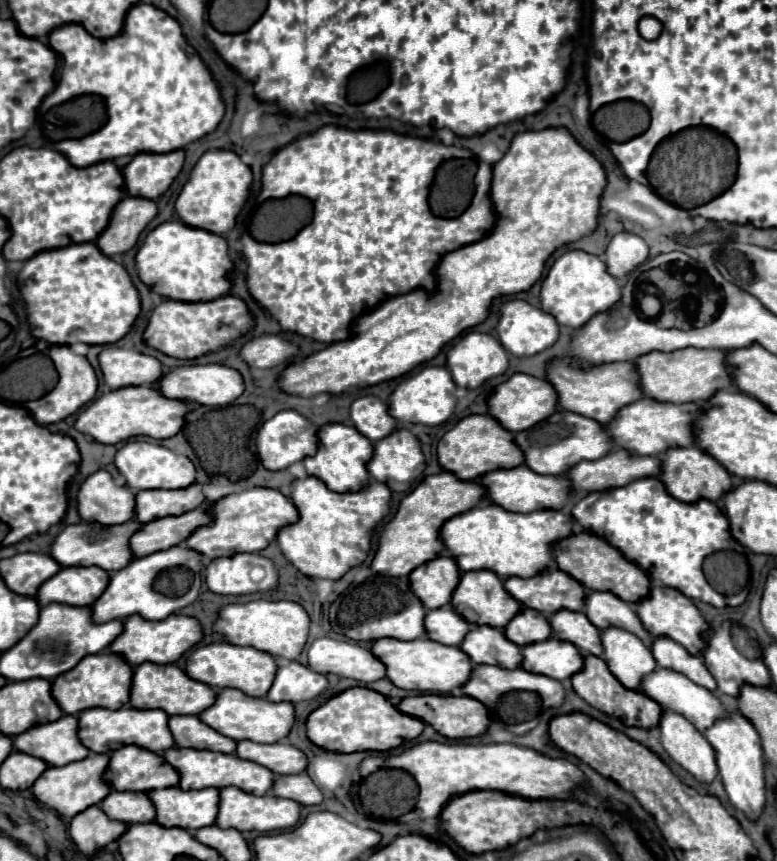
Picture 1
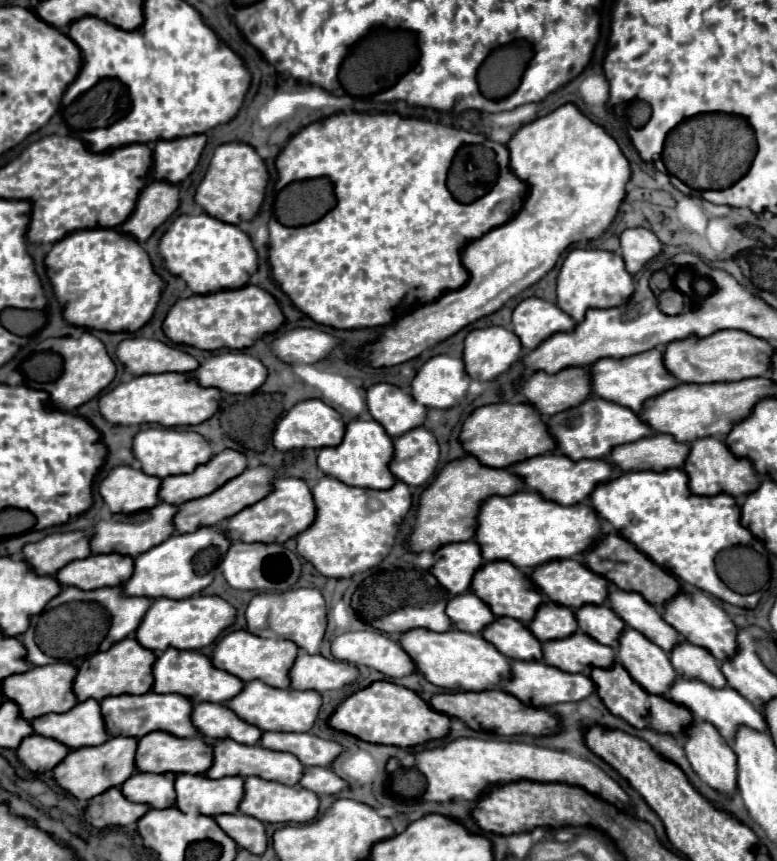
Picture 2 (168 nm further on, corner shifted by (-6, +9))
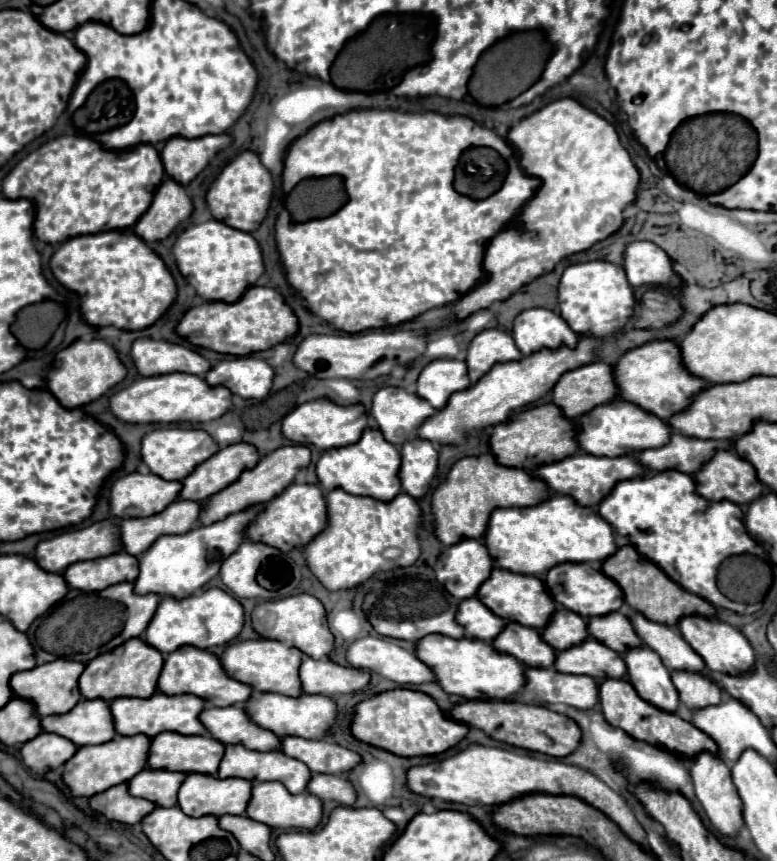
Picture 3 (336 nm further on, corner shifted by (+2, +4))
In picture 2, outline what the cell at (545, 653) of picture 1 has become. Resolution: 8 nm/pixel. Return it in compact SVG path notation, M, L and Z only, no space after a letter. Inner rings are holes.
M573 632L561 640L543 642L543 662L555 666L563 672L589 672L589 666L607 668L613 664L613 650L583 636L583 632Z

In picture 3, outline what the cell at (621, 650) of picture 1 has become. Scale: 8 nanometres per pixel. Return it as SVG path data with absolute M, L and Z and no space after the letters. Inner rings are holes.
M635 647L629 649L623 659L627 663L627 677L631 685L635 685L639 697L657 709L675 713L679 707L679 693L661 657L649 647Z

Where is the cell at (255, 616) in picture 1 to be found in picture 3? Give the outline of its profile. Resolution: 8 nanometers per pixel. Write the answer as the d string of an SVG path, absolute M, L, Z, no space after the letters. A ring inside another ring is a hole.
M299 593L299 595L291 595L291 597L285 597L285 599L279 599L279 601L261 603L261 605L255 607L251 619L253 619L253 629L257 633L261 633L265 639L283 641L285 645L297 647L299 651L303 651L305 655L309 655L313 659L325 659L333 651L335 637L333 637L333 633L327 627L325 607L313 595Z

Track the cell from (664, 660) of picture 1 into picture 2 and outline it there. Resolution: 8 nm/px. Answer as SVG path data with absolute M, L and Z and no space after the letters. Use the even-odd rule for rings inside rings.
M681 640L669 652L669 658L677 674L683 678L699 678L711 684L713 688L723 688L727 684L715 656L705 648L699 648L687 640Z

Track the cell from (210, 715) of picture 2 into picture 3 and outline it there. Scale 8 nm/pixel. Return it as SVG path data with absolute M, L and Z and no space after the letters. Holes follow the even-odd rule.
M239 705L209 707L201 713L201 723L221 743L239 743L255 751L273 751L281 747L281 737L259 727Z

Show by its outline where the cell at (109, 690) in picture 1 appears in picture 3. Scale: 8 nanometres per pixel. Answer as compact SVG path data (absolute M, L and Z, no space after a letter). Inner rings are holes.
M131 639L119 645L111 653L103 653L89 661L83 675L79 677L79 689L85 699L113 701L117 697L151 697L157 691L157 679L163 669L163 655L147 645L143 639Z

